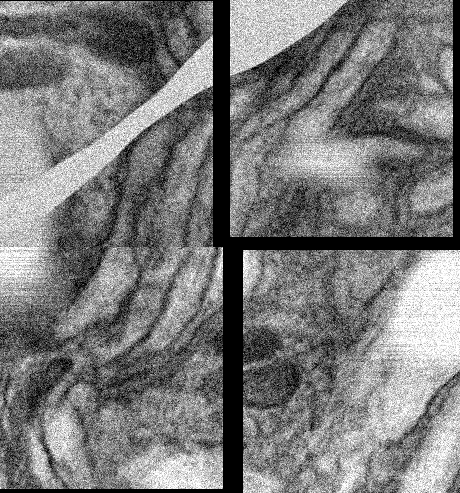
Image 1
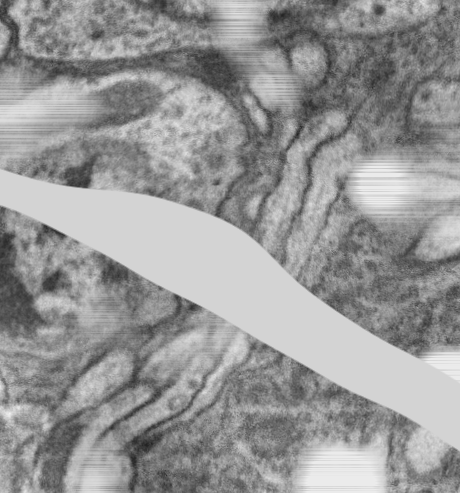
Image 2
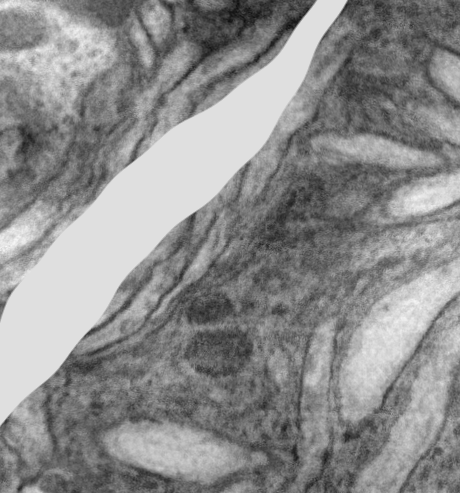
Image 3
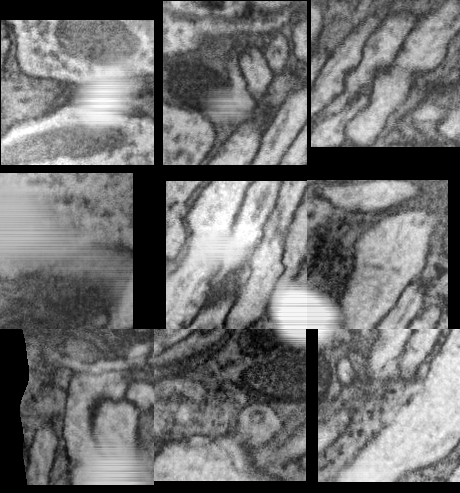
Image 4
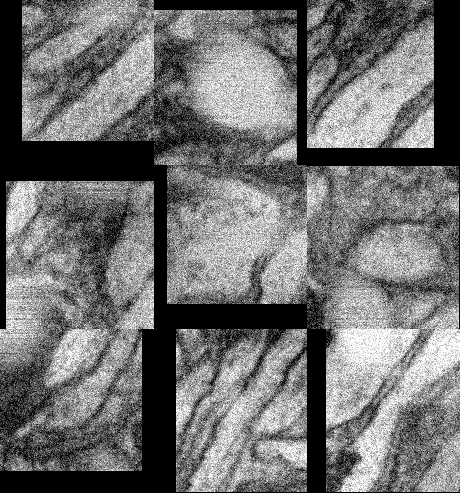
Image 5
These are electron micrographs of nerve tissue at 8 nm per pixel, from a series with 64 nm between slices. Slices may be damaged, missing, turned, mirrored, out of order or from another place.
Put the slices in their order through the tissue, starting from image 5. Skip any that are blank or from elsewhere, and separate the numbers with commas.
5, 4, 1, 3, 2

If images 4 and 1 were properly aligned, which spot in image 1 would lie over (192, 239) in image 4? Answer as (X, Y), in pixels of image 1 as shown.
(121, 200)

